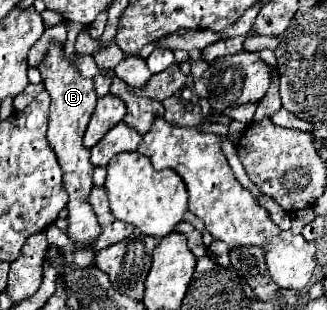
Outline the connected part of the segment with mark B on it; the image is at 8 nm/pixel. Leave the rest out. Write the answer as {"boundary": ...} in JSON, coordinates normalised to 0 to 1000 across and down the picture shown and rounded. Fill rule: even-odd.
{"boundary":[[[156,132],[131,197],[119,203],[119,235],[131,248],[131,274],[144,287],[144,300],[156,306],[156,352],[150,352],[150,416],[144,416],[144,448],[156,461],[156,474],[168,481],[174,494],[174,513],[180,513],[180,532],[187,545],[199,552],[199,610],[211,623],[211,655],[205,655],[205,674],[211,674],[211,739],[205,739],[205,758],[229,777],[235,803],[229,803],[229,848],[235,855],[278,855],[284,835],[291,835],[291,816],[248,790],[266,790],[266,784],[284,784],[303,758],[303,719],[284,694],[284,674],[272,668],[266,642],[272,642],[272,616],[284,610],[284,532],[272,519],[272,481],[254,468],[254,429],[266,416],[266,397],[272,397],[272,377],[291,352],[291,326],[297,326],[297,306],[291,306],[291,274],[284,274],[284,255],[260,255],[248,248],[242,223],[229,216],[223,190],[199,177],[199,152],[187,139],[168,139]]]}

